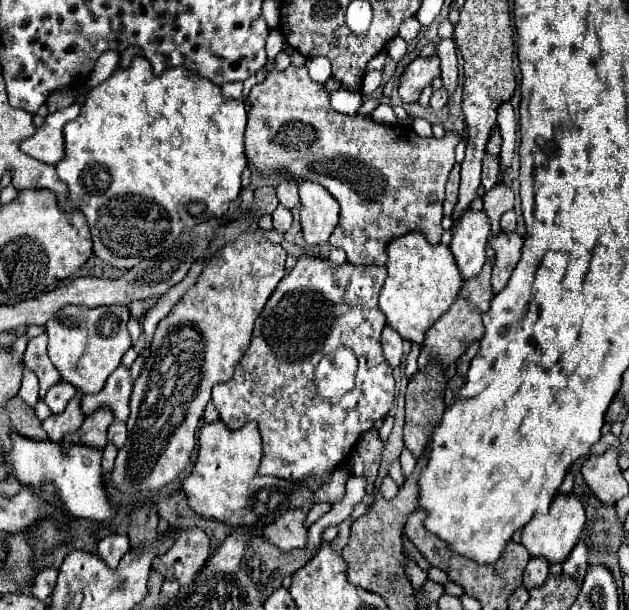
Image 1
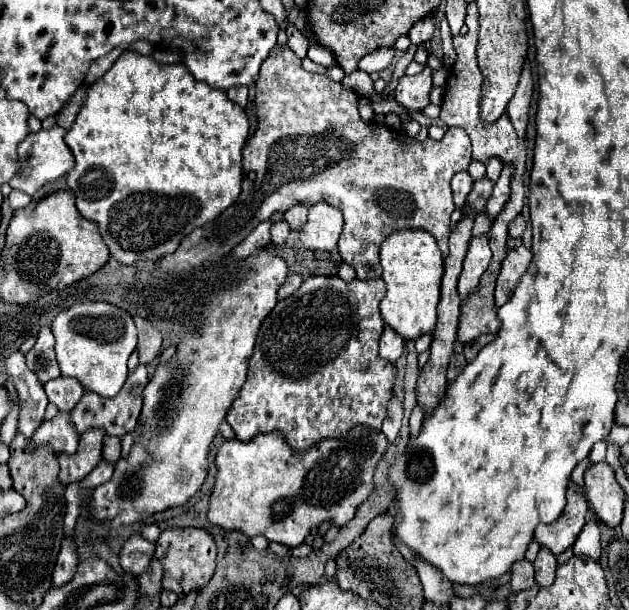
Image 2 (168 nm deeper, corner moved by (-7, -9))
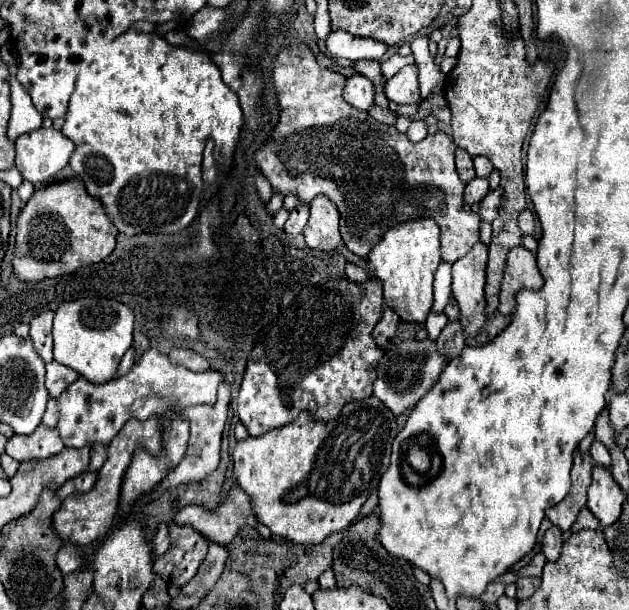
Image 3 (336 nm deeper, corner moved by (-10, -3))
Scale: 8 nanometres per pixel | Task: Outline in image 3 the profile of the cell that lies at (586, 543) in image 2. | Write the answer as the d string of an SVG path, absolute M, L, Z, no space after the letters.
M584 507L584 509L578 513L572 529L600 529L600 523L598 523L598 519L590 513L590 509Z

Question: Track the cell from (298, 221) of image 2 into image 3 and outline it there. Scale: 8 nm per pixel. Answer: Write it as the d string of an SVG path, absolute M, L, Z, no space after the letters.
M300 203L300 205L290 213L290 217L288 217L286 225L284 225L284 231L286 231L288 235L300 235L300 233L304 231L304 227L306 227L306 221L308 221L308 205Z

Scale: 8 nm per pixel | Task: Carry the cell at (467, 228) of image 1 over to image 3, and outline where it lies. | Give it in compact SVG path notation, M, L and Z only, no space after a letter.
M476 243L468 255L452 263L452 295L458 301L464 337L474 337L490 319L484 299L486 259L488 247Z

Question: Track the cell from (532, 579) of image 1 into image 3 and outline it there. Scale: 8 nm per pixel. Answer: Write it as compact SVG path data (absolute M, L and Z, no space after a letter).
M550 527L550 529L544 533L542 551L544 551L544 555L546 555L548 561L556 561L556 559L560 557L560 551L562 551L562 531L560 531L560 529Z

